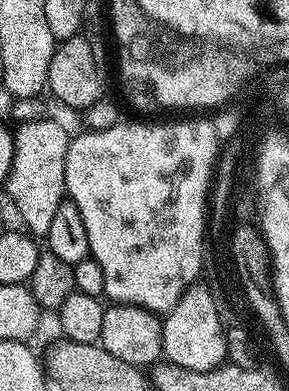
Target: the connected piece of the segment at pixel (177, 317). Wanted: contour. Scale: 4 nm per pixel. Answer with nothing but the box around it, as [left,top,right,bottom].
[163,282,227,372]

